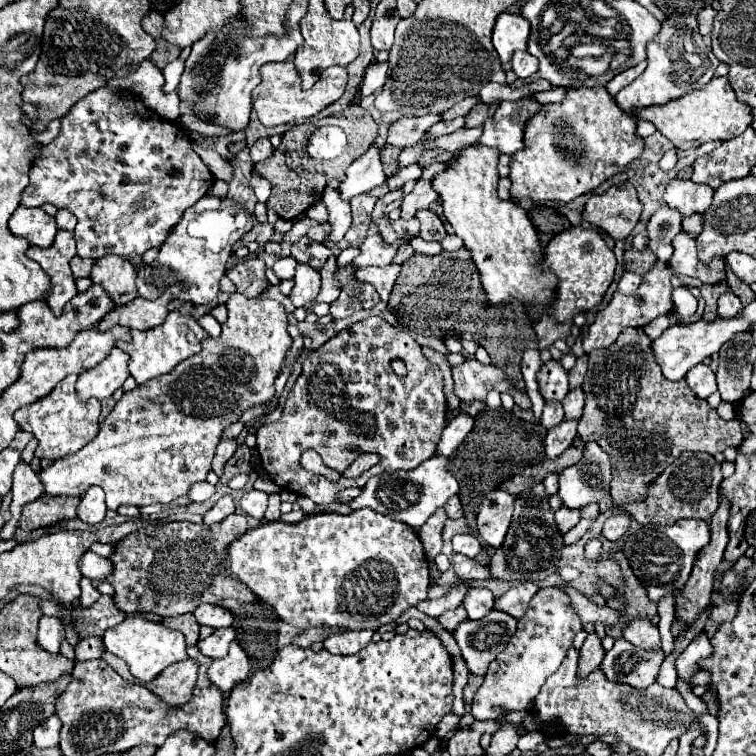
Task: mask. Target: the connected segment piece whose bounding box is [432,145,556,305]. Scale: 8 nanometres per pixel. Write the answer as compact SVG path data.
M468 145L460 149L452 163L448 163L448 167L432 179L432 187L442 199L446 221L472 253L482 277L482 287L488 293L488 301L500 305L516 299L520 303L548 305L554 299L556 277L540 271L544 255L526 209L512 199L504 201L498 197L498 157L498 149Z

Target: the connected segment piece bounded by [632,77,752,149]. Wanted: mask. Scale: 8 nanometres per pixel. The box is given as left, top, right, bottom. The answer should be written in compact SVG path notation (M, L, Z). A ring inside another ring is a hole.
M712 77L702 89L694 89L684 97L672 99L664 105L650 105L642 109L632 109L632 117L646 119L656 125L656 129L676 147L676 149L694 149L706 141L732 139L744 133L752 123L752 109L748 103L736 99L734 89L728 83L728 77Z

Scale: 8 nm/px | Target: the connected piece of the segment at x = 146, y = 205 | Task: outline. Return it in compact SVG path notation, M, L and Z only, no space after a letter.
M100 87L80 99L60 119L60 133L52 143L40 145L30 167L30 185L22 191L22 205L52 204L72 211L78 217L74 239L80 257L98 259L110 253L130 257L160 247L168 229L180 221L184 209L202 199L210 187L212 173L192 149L192 139L178 123L148 109L132 89Z

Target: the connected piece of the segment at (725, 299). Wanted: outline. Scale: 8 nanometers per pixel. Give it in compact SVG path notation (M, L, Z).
M732 291L722 293L720 299L718 299L718 315L720 317L732 317L732 315L736 315L740 311L740 307L742 307L742 303Z

